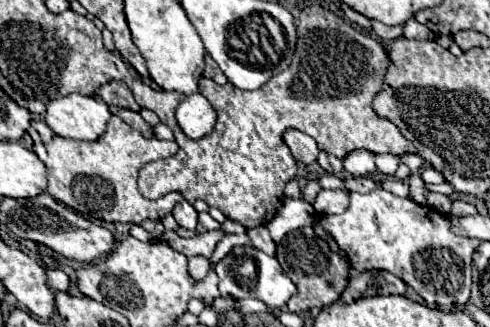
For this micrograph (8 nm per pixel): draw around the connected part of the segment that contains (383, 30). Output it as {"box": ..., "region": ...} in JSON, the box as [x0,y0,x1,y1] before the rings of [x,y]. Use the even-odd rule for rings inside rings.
{"box":[372,20,402,42],"region":[[[372,20],[372,28],[374,28],[374,32],[376,32],[382,40],[386,40],[386,42],[396,40],[396,38],[402,36],[402,26],[386,26],[386,24],[382,24],[382,22]]]}

